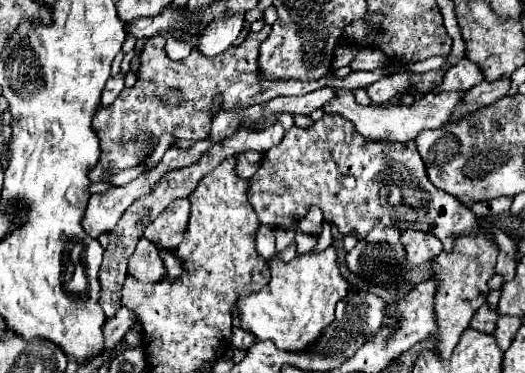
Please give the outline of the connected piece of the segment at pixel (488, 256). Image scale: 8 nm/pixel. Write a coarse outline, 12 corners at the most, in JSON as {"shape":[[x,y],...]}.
{"shape":[[463,237],[435,257],[439,329],[423,347],[451,357],[487,299],[495,245]]}

